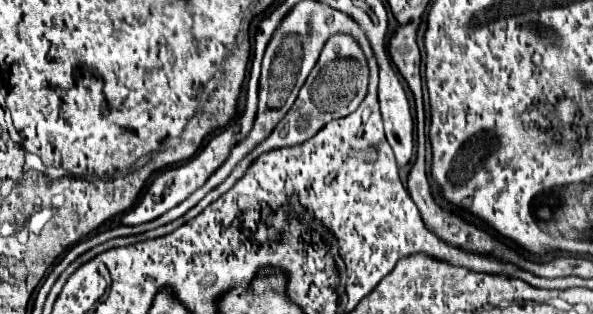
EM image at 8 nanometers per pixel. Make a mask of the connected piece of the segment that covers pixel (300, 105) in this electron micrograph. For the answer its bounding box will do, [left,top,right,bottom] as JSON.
[48,35,368,297]

